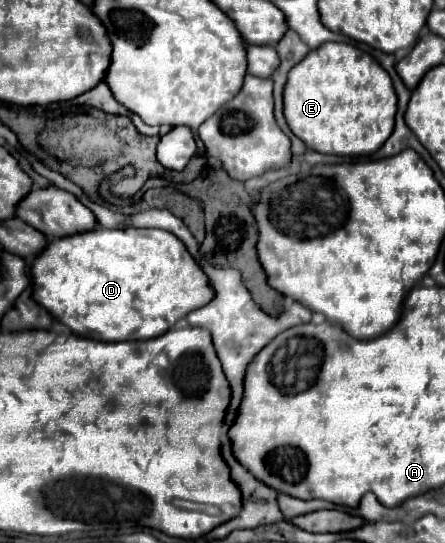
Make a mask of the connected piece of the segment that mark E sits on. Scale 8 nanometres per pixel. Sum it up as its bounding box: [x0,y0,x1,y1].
[283,42,397,156]

